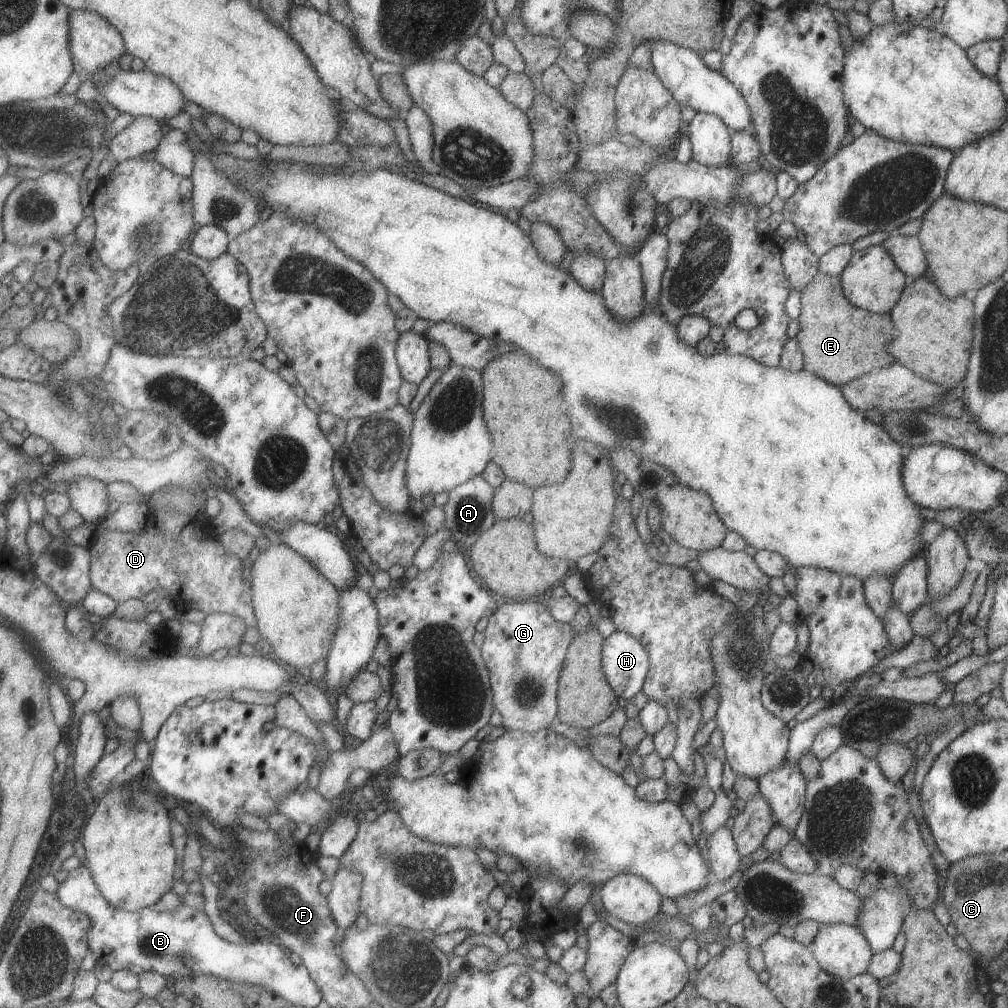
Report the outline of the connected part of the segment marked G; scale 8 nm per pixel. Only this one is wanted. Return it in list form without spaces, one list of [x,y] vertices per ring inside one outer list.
[[[541,599],[522,601],[506,601],[495,610],[488,620],[485,640],[481,646],[492,678],[494,703],[502,715],[502,726],[509,730],[522,730],[536,733],[549,729],[558,721],[560,676],[564,669],[565,658],[575,638],[575,630],[571,623],[563,623],[553,618],[548,605]]]

